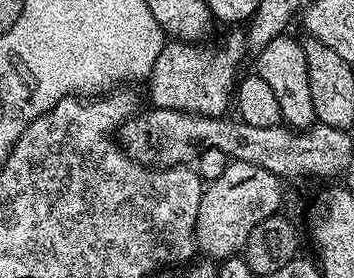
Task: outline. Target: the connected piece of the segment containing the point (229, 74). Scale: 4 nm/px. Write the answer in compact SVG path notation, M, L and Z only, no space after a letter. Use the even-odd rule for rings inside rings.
M243 33L228 34L220 47L208 45L165 41L162 52L158 52L158 60L154 60L152 73L146 79L153 107L211 118L223 118L229 113L234 102L234 83L241 73L240 61L246 55L246 38Z

